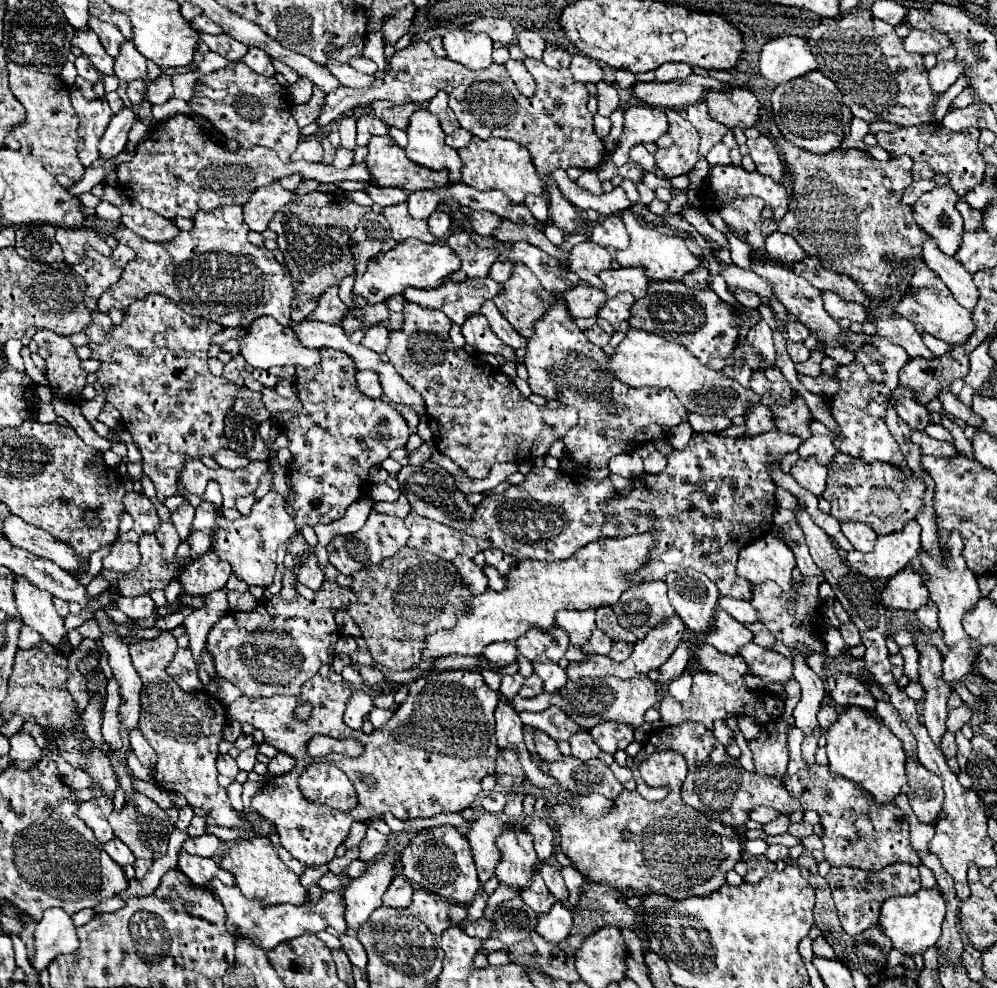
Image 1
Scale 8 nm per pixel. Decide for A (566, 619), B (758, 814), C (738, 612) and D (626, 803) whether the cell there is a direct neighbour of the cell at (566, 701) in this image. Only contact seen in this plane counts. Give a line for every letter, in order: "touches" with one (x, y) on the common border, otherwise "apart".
A: apart
B: apart
C: apart
D: apart

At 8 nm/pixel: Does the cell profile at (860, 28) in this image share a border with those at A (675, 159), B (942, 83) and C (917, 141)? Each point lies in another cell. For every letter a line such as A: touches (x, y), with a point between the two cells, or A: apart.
A: apart
B: touches (929, 85)
C: touches (917, 124)

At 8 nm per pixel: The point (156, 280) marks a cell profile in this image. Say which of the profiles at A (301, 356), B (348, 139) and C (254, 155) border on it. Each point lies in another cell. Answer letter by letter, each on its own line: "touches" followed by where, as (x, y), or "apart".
A: touches (269, 316)
B: apart
C: touches (215, 207)

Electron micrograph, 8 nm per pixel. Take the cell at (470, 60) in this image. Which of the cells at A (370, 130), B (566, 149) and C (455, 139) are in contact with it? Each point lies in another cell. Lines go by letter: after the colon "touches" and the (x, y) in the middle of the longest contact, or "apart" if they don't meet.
A: apart
B: touches (467, 67)
C: apart

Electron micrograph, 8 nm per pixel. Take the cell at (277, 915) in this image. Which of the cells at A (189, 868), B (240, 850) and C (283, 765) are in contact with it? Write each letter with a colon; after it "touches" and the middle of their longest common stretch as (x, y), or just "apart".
A: touches (221, 882)
B: touches (264, 902)
C: apart

